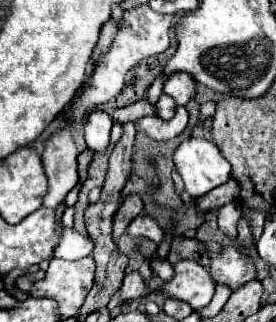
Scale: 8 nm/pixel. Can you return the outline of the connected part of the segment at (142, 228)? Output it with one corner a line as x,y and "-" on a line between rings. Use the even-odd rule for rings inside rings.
136,216
132,220
132,224
128,226
128,234
132,238
136,236
144,236
144,238
150,238
152,242
160,244
162,238
164,238
164,232
160,230
160,226
150,218
150,216

